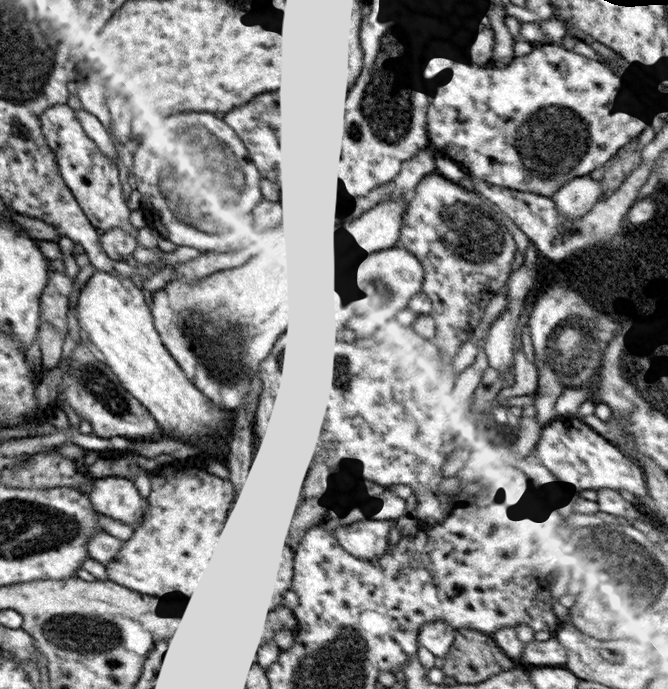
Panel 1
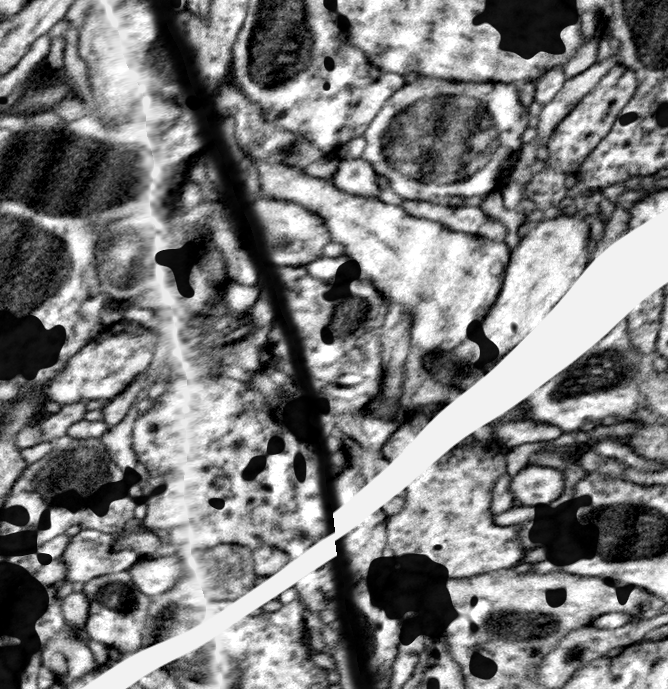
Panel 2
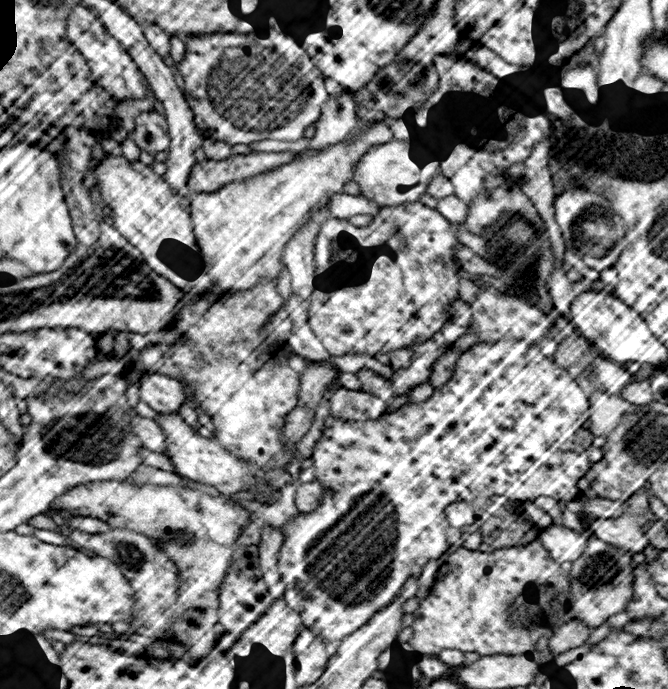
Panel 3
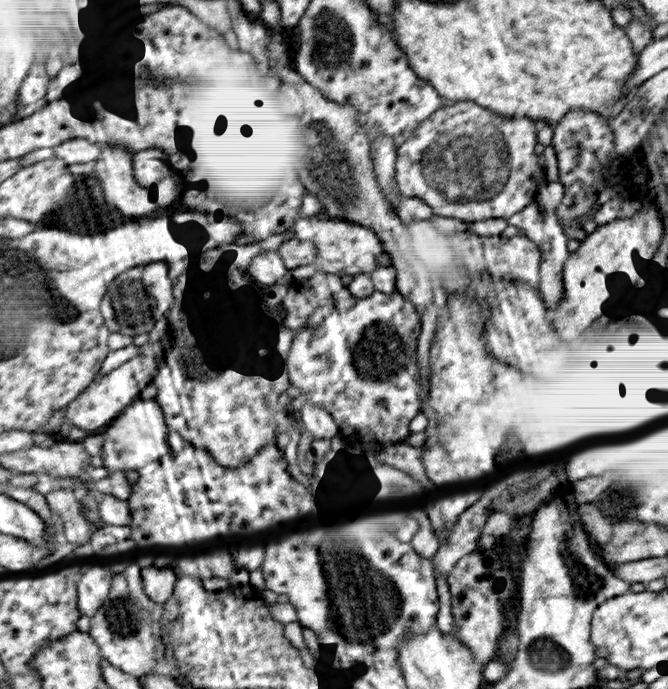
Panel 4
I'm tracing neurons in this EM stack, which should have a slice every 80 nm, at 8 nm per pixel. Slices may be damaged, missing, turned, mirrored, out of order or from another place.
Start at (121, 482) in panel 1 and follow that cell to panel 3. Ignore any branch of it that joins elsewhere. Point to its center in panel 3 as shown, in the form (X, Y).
(164, 394)

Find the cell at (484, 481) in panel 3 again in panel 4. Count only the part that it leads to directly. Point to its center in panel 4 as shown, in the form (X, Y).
(355, 586)

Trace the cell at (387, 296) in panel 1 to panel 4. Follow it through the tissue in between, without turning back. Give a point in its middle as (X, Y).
(339, 247)

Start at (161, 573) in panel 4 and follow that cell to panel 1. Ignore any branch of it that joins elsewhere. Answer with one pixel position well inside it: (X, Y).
(555, 683)

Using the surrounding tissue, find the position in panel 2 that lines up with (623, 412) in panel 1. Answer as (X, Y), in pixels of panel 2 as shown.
(64, 317)

